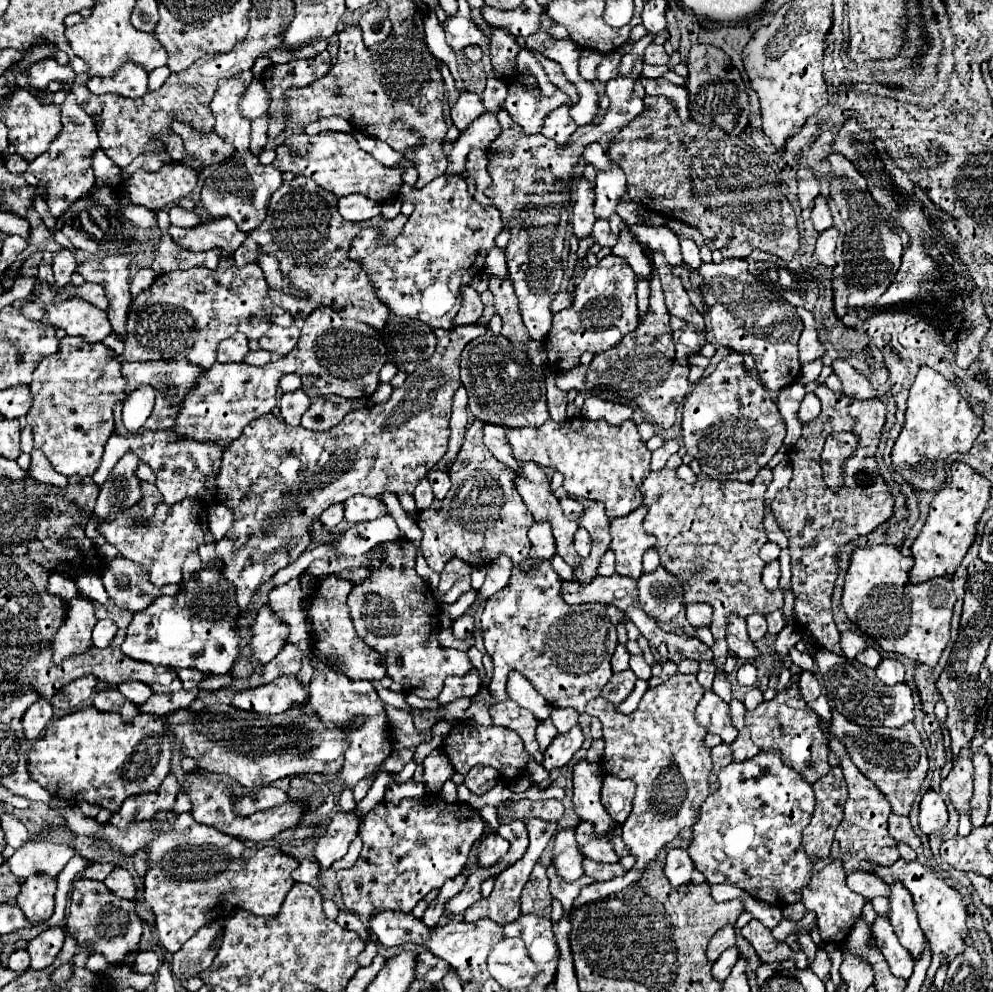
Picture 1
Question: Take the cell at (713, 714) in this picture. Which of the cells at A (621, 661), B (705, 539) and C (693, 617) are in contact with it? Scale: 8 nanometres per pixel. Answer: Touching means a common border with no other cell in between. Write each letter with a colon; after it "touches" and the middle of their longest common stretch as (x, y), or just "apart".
A: apart
B: touches (720, 697)
C: apart

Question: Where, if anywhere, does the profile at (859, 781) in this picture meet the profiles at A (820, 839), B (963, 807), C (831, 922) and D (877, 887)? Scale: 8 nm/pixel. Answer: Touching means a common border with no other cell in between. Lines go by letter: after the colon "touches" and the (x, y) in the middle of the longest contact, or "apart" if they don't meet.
A: touches (843, 810)
B: apart
C: touches (842, 865)
D: touches (860, 871)

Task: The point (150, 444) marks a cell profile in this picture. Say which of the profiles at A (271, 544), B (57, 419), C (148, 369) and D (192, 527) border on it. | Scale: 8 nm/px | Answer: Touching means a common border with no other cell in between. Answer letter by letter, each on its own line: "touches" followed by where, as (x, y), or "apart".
A: touches (221, 460)
B: touches (102, 453)
C: touches (154, 429)
D: touches (178, 501)

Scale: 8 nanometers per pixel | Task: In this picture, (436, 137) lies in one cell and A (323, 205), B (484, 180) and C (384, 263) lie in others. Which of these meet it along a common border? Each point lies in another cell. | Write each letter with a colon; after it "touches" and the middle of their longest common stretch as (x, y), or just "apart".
A: apart
B: apart
C: touches (430, 181)

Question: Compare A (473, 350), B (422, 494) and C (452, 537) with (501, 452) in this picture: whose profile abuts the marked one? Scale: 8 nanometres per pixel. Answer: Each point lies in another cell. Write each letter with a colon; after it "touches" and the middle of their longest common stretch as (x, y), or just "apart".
A: touches (495, 424)
B: apart
C: touches (493, 454)

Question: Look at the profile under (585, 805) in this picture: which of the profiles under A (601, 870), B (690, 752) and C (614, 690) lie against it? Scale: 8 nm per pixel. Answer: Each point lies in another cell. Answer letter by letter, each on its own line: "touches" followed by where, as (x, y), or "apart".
A: apart
B: touches (602, 768)
C: apart

